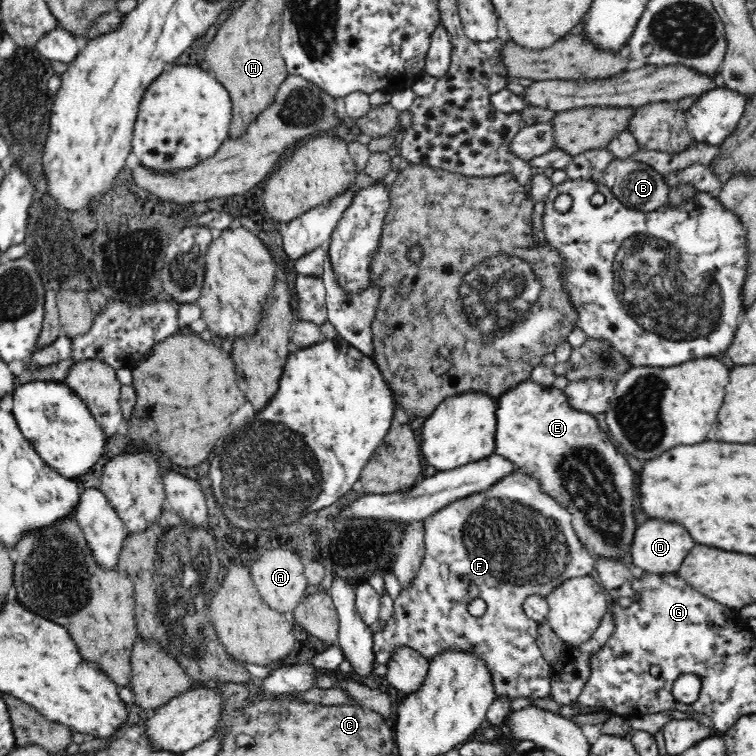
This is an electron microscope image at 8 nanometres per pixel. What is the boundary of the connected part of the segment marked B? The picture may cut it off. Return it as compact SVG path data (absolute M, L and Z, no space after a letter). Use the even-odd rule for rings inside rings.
M614 157L603 168L598 179L615 194L616 199L624 206L642 212L652 212L652 210L659 209L667 202L671 190L668 181L657 170L632 158L619 159Z

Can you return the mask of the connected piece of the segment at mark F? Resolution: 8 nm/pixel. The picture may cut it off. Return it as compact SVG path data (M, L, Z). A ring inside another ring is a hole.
M510 471L488 488L462 498L454 499L434 514L428 516L428 518L425 518L421 524L423 527L425 553L418 569L418 574L412 580L413 586L410 589L400 592L398 597L393 600L393 615L387 620L385 627L381 632L373 634L372 652L375 660L380 662L380 664L386 664L388 657L391 655L391 650L396 645L408 646L426 658L430 658L432 655L438 654L442 649L448 647L456 647L456 649L462 649L462 651L468 649L468 651L474 651L480 657L484 657L484 661L486 661L486 665L488 665L488 669L492 673L492 682L496 696L498 694L507 694L511 699L516 698L516 696L529 696L533 699L548 697L551 666L537 645L538 622L532 621L526 616L524 609L522 609L522 604L532 594L545 597L550 591L556 589L556 586L560 586L562 582L567 581L568 578L579 577L585 574L595 575L595 560L591 557L591 553L583 547L579 539L576 538L574 529L572 528L571 514L560 503L550 498L531 475L526 475L521 471ZM474 598L482 598L486 602L486 612L480 618L472 617L466 610L468 602L474 600Z

